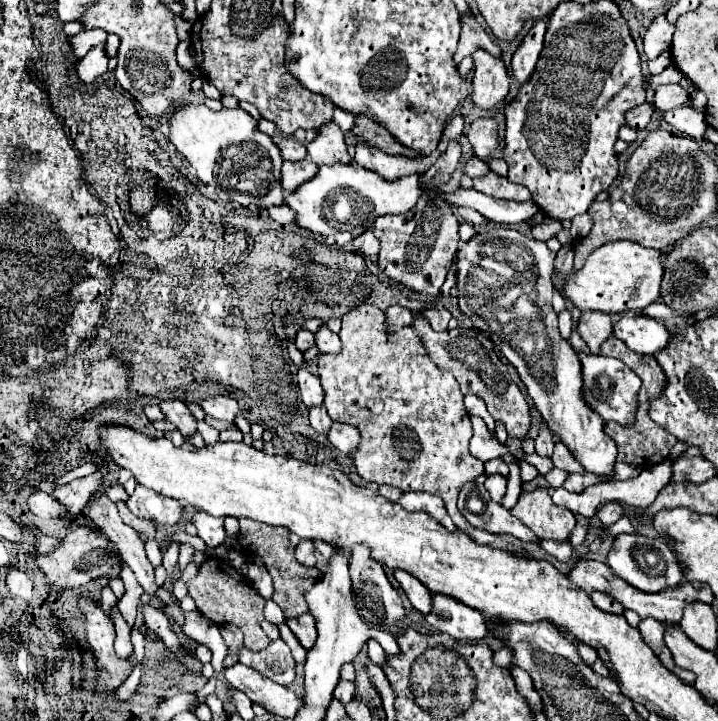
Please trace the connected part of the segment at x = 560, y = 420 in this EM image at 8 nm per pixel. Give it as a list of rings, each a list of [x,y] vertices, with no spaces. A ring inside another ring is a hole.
[[[497,227],[461,243],[455,261],[459,267],[457,299],[461,313],[465,313],[473,327],[487,335],[517,369],[537,411],[585,471],[613,477],[617,447],[611,437],[605,435],[603,419],[581,397],[581,365],[569,341],[561,339],[557,315],[551,307],[555,253],[549,251],[543,241],[525,237],[509,227]],[[513,281],[517,291],[511,295],[507,291],[513,287]]]

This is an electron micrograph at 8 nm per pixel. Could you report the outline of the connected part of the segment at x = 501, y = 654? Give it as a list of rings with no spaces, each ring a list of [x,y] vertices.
[[[507,647],[499,649],[499,651],[495,653],[495,663],[501,665],[501,667],[513,667],[513,665],[515,665],[515,663],[513,663],[513,651],[507,649]]]

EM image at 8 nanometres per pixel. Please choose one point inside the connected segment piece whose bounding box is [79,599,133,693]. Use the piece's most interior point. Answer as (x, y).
(99, 632)

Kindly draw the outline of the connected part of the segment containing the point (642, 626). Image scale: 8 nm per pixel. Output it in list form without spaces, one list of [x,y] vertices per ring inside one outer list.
[[[643,619],[643,621],[639,623],[639,633],[641,633],[643,641],[651,647],[651,651],[659,657],[659,661],[661,661],[673,675],[677,675],[681,681],[685,681],[685,683],[691,685],[691,681],[695,681],[695,675],[679,669],[679,667],[671,661],[671,651],[669,651],[667,645],[663,643],[665,627],[667,627],[667,625],[663,625],[663,623],[655,621],[655,619]]]

